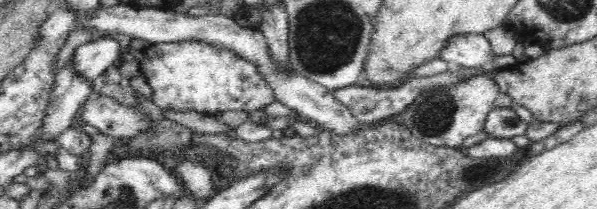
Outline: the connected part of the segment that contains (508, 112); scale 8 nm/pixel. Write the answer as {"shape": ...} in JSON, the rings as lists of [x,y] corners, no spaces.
{"shape":[[[497,106],[488,113],[483,131],[491,138],[509,139],[525,135],[527,125],[512,108]]]}

